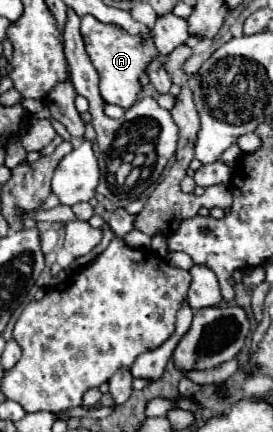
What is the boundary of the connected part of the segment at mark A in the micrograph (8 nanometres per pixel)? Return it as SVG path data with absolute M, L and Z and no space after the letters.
M83 16L81 18L81 36L85 42L85 50L93 62L93 66L99 72L101 78L101 96L107 104L117 104L121 108L133 106L137 100L137 94L141 92L139 86L139 74L145 70L147 62L157 56L157 50L153 46L151 38L139 38L127 34L123 28L113 26L113 24L103 24L93 16Z

